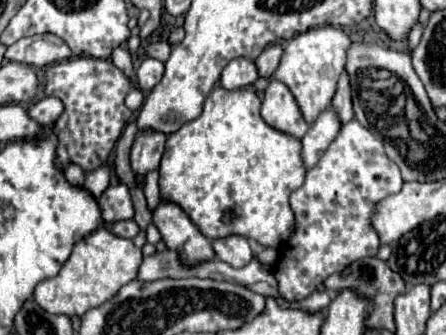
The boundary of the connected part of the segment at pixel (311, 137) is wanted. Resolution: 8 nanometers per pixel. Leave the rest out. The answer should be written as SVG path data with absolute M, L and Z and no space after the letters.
M327 108L309 128L309 132L303 136L301 144L301 158L303 158L303 166L309 170L313 168L319 158L323 156L323 152L327 150L327 146L335 140L337 132L339 132L341 124L333 112L333 108Z

